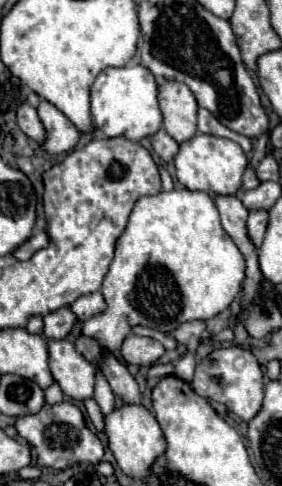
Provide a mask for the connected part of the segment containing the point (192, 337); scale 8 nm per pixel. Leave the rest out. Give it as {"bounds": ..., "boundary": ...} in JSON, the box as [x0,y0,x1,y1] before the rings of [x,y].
{"bounds":[175,322,205,352],"boundary":[[[187,322],[183,326],[179,326],[179,330],[175,330],[175,338],[179,344],[187,346],[191,352],[197,348],[199,344],[199,336],[205,330],[205,322]]]}

